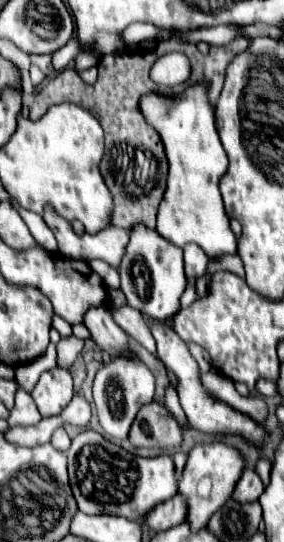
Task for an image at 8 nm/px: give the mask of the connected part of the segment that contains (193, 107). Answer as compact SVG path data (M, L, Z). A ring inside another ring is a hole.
M192 86L186 94L180 94L180 98L162 98L158 94L150 94L140 100L140 110L146 116L146 122L150 122L162 136L170 162L168 188L158 210L158 234L176 246L194 242L212 260L238 254L238 240L230 228L230 220L224 212L218 190L220 178L228 168L228 158L216 132L214 110L206 98L206 88ZM164 226L172 226L172 230L164 230Z

